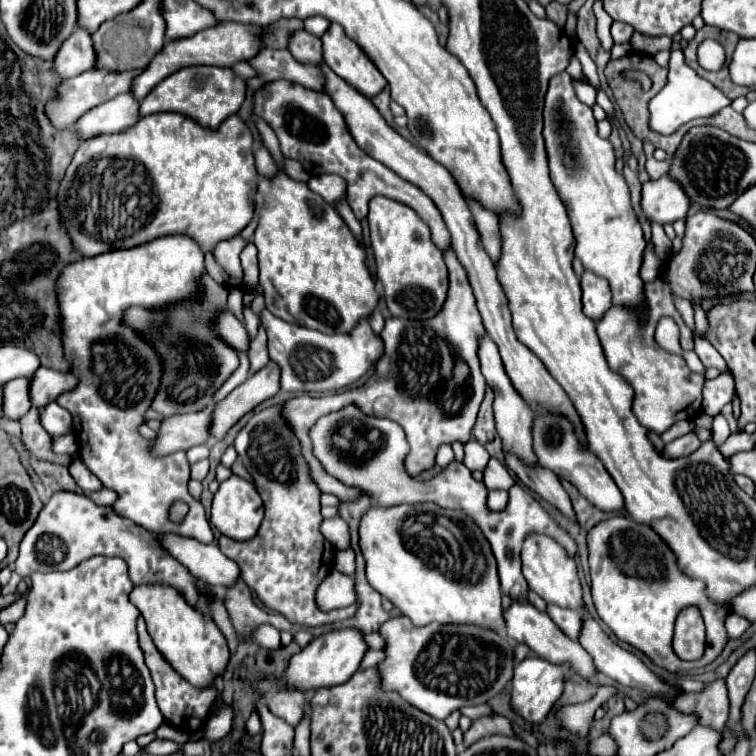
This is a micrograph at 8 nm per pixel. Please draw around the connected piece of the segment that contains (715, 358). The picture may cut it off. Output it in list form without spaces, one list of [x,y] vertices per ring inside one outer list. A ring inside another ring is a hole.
[[[696,337],[694,351],[698,353],[698,357],[700,357],[700,361],[704,363],[704,367],[716,367],[718,371],[722,371],[722,369],[726,367],[724,359],[722,359],[720,353],[710,345],[708,339],[704,339],[704,337]]]

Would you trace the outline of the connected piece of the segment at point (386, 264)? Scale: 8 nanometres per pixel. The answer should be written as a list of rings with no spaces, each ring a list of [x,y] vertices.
[[[374,197],[366,219],[370,225],[370,247],[374,251],[376,275],[384,285],[384,299],[392,317],[434,317],[446,301],[448,269],[442,253],[430,239],[428,225],[414,209],[388,197]]]

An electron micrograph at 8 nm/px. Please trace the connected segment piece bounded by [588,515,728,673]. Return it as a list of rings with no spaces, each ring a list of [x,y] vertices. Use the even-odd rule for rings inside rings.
[[[614,515],[598,523],[588,533],[588,551],[590,551],[590,579],[592,579],[592,599],[596,605],[598,617],[612,629],[612,633],[626,641],[628,645],[644,651],[654,665],[670,671],[684,673],[690,669],[704,667],[712,663],[724,649],[728,637],[724,629],[724,619],[728,617],[728,605],[718,605],[706,595],[704,581],[688,577],[676,561],[672,549],[664,539],[650,529],[650,525],[634,523],[630,517]],[[696,605],[702,613],[708,633],[706,653],[698,661],[682,661],[672,651],[674,621],[684,607]]]

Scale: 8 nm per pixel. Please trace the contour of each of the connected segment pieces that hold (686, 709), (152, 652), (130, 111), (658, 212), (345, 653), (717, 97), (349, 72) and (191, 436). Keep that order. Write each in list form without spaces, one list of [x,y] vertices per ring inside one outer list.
[[[724,679],[706,683],[698,693],[680,693],[674,707],[682,713],[698,713],[700,725],[710,725],[712,729],[722,731],[728,719],[728,691]]]
[[[142,617],[138,619],[138,635],[140,635],[140,645],[142,645],[142,651],[144,651],[144,657],[146,657],[146,665],[150,667],[154,683],[156,683],[156,703],[158,703],[158,709],[162,711],[162,715],[164,715],[164,721],[168,721],[168,725],[174,725],[182,731],[190,731],[190,733],[198,731],[206,723],[210,707],[216,701],[216,695],[218,695],[216,687],[208,685],[204,689],[198,689],[198,687],[192,687],[184,677],[180,677],[168,665],[168,661],[162,657],[162,653],[156,649],[154,641],[150,639],[150,635],[146,631],[146,623],[144,623]]]
[[[122,93],[112,101],[106,101],[76,121],[76,129],[82,139],[90,139],[102,133],[120,133],[132,127],[140,115],[140,101],[132,93]]]
[[[664,175],[658,181],[646,181],[642,187],[642,211],[650,221],[660,225],[684,219],[690,209],[690,199],[682,185]]]
[[[348,627],[348,629],[336,629],[330,633],[324,633],[290,659],[290,665],[286,669],[288,685],[298,687],[302,691],[316,691],[320,687],[342,685],[358,671],[366,651],[368,651],[368,643],[360,629]]]
[[[674,49],[670,53],[670,61],[668,61],[668,83],[666,87],[650,101],[650,127],[662,135],[670,135],[674,133],[680,125],[698,119],[698,117],[712,117],[716,115],[720,109],[724,109],[726,105],[730,105],[732,101],[720,91],[716,89],[712,83],[708,83],[706,79],[698,77],[694,73],[694,69],[690,69],[686,65],[683,51]]]
[[[338,23],[322,35],[324,63],[346,83],[358,89],[366,97],[374,97],[386,87],[386,79],[370,61],[370,57],[344,33]]]
[[[208,405],[202,411],[188,415],[174,415],[162,421],[158,439],[154,441],[154,453],[170,455],[174,451],[186,451],[194,445],[210,441],[210,423],[212,423],[214,405]]]

